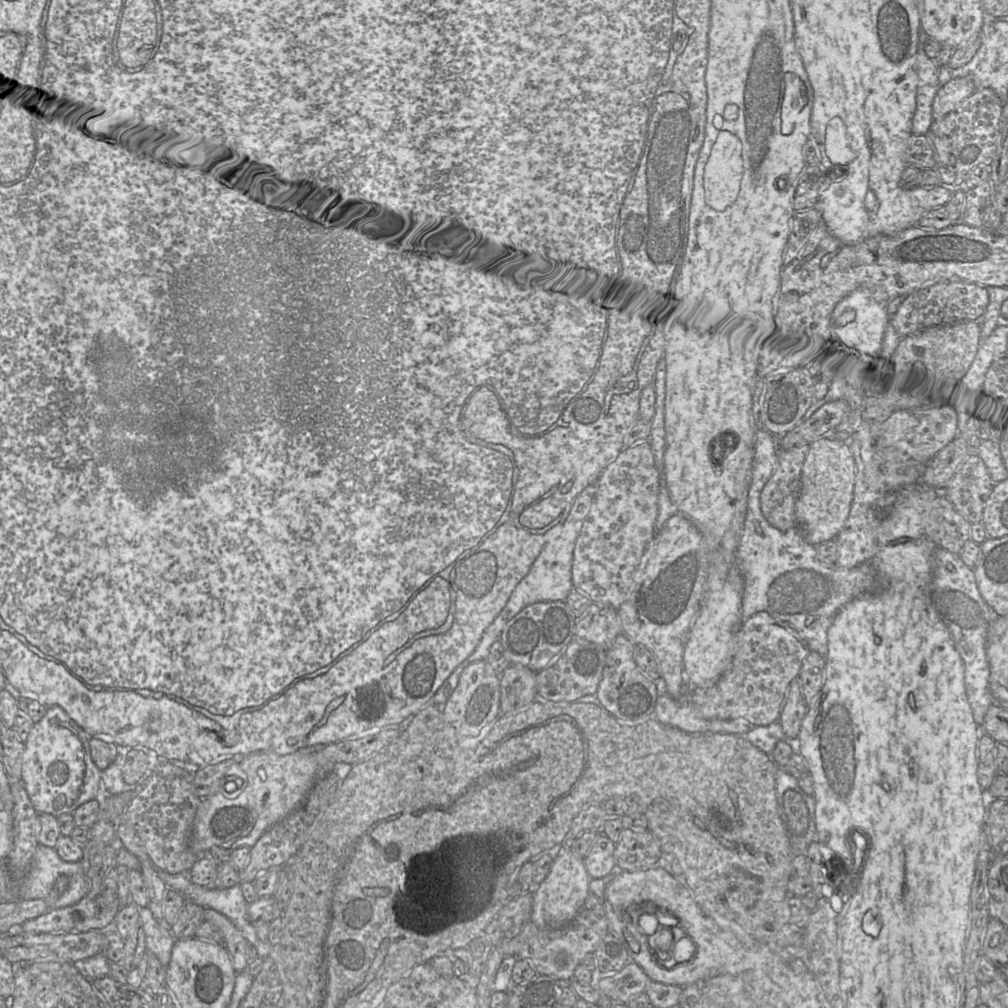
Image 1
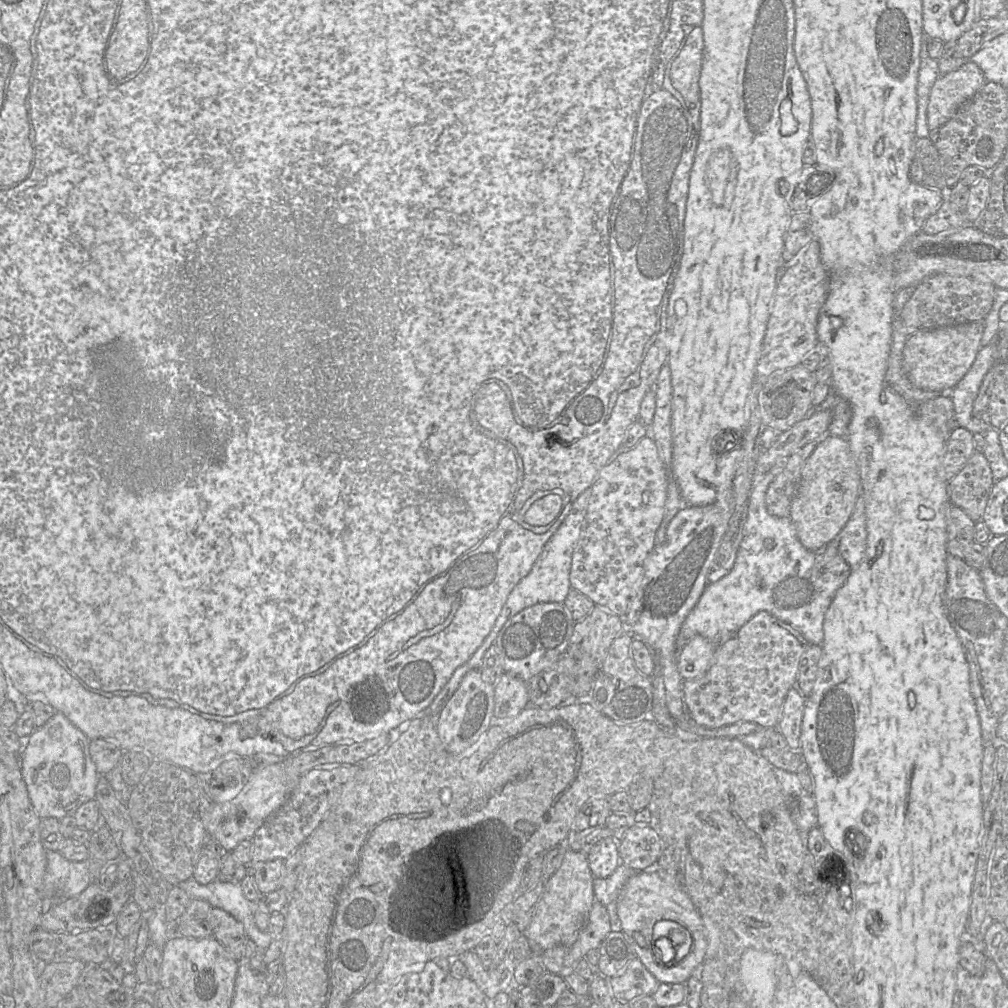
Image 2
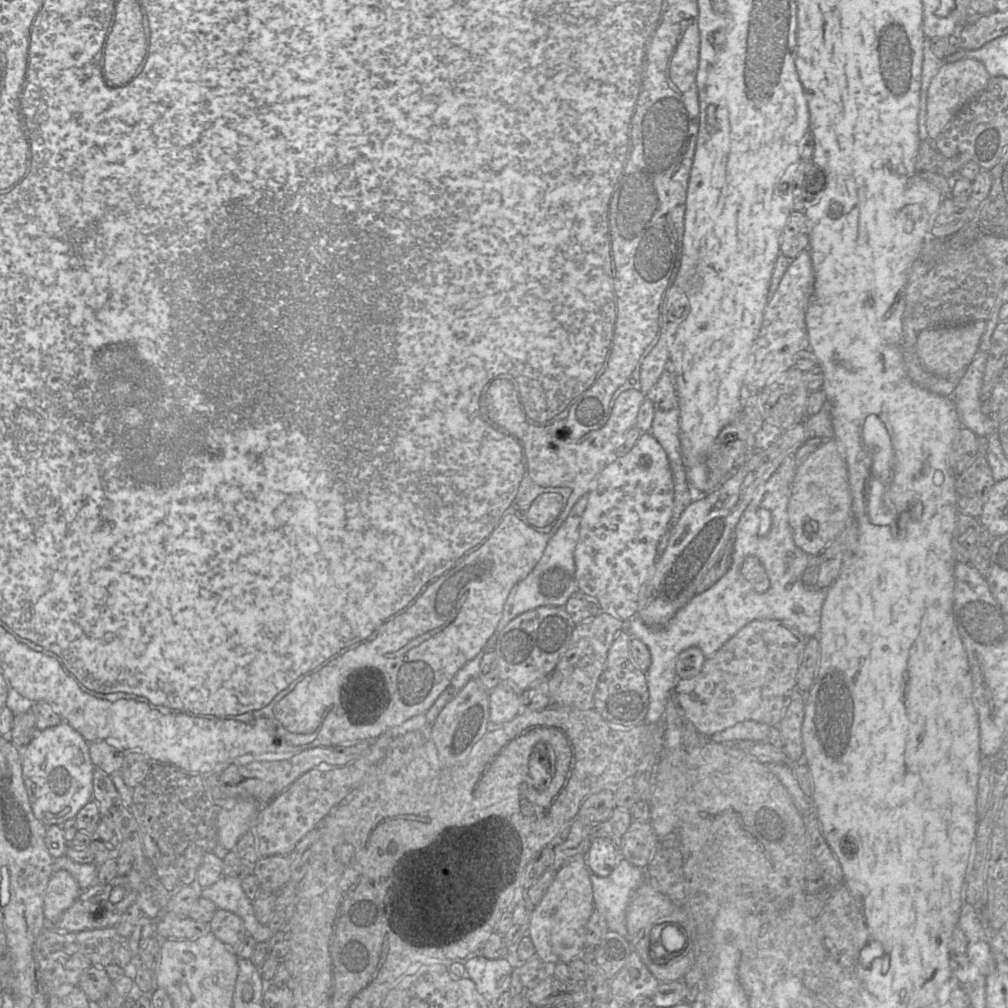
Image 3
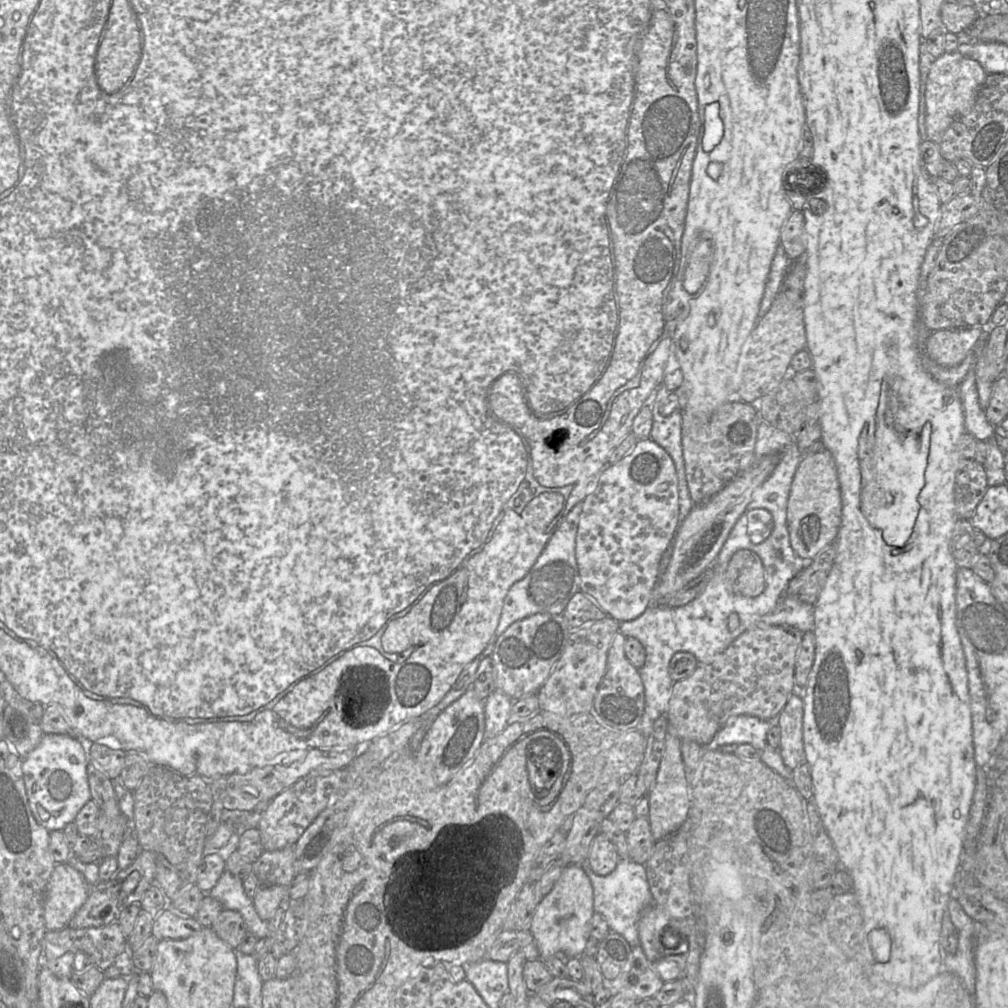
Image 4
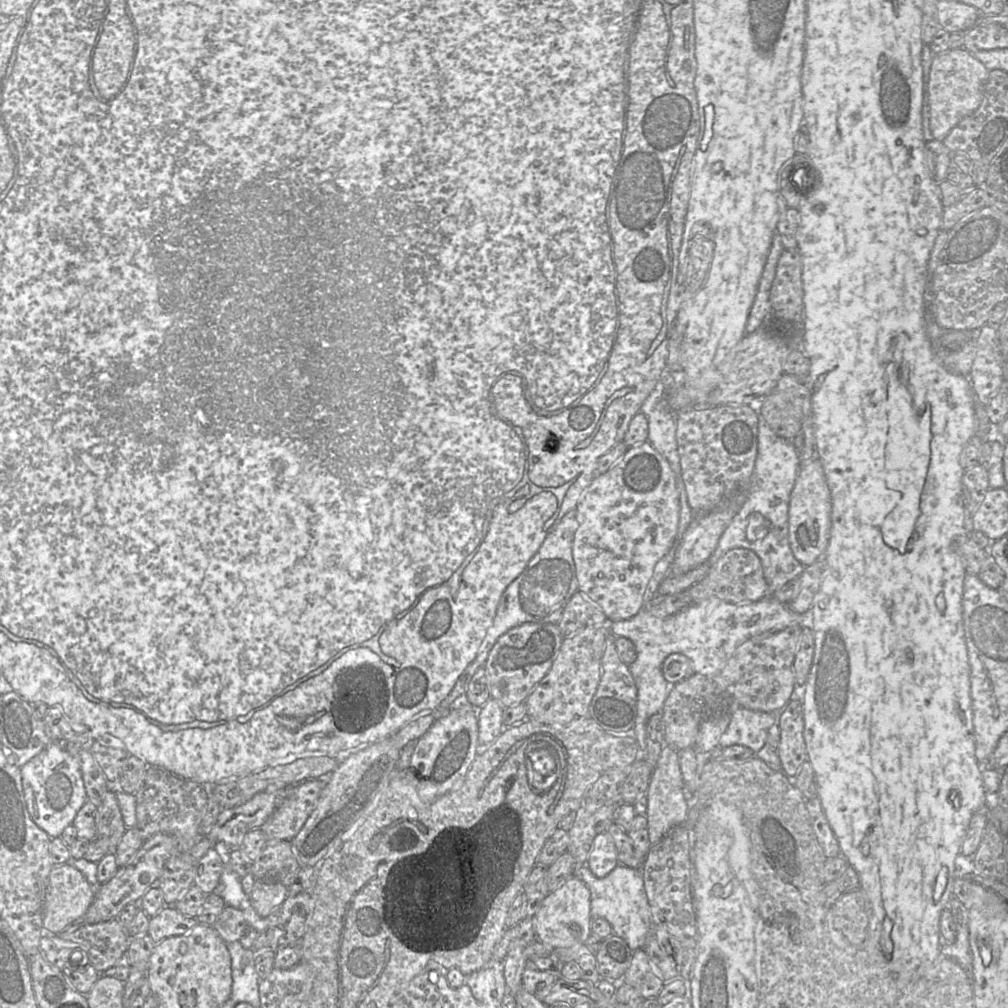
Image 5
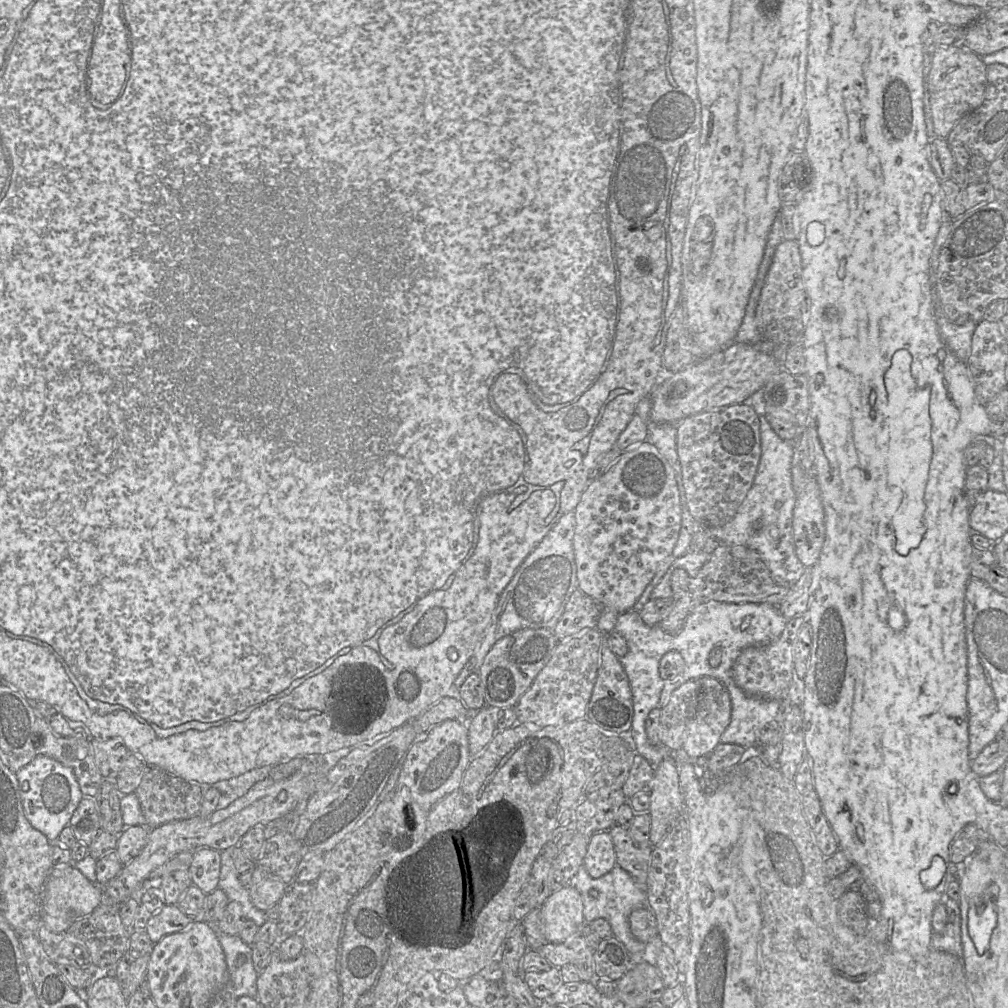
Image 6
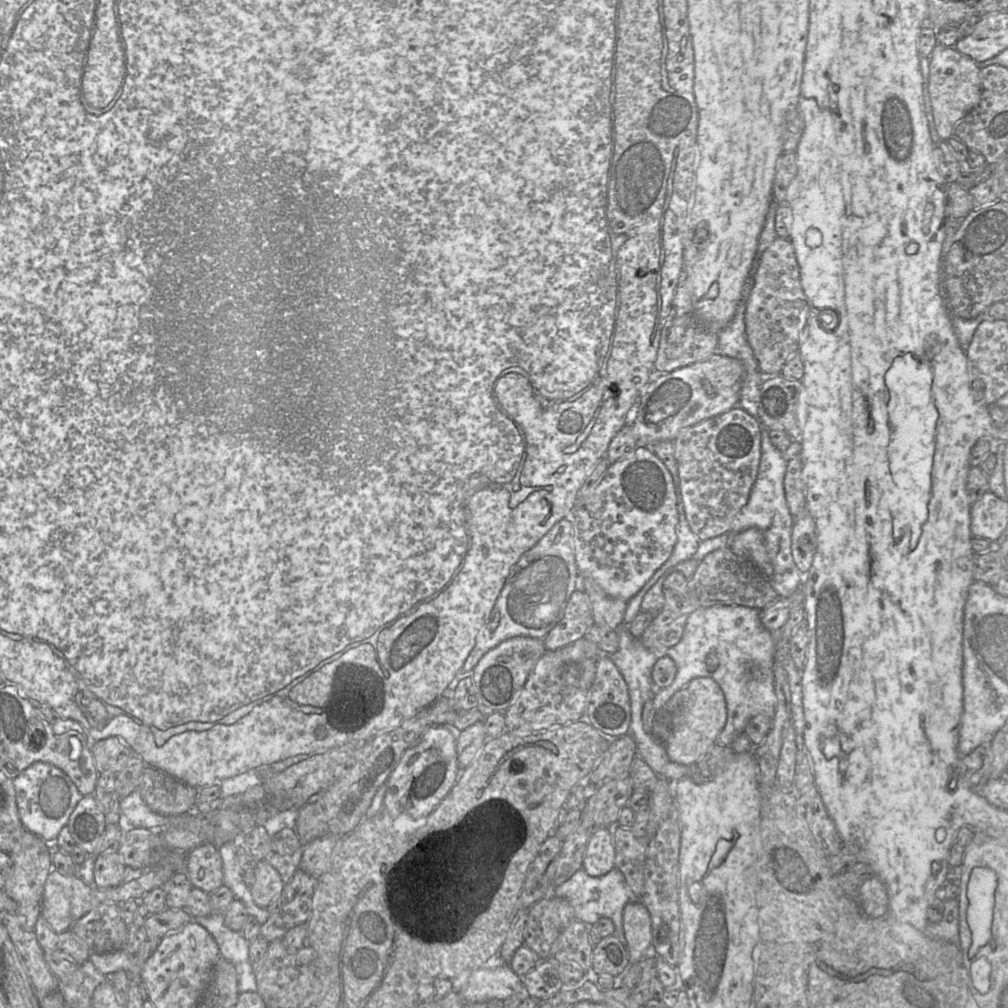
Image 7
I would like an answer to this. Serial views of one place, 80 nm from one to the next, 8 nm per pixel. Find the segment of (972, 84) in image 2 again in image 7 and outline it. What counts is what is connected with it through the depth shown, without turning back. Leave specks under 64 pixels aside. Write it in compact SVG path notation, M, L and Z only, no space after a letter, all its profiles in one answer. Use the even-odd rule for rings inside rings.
M937 45L930 57L929 93L935 127L943 141L952 138L956 125L976 108L981 99L981 92L980 65L955 47Z

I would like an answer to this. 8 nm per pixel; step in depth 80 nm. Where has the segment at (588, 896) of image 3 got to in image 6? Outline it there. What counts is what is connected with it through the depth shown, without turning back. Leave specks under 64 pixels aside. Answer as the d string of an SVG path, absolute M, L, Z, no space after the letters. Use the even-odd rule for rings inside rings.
M566 885L560 890L553 891L549 895L549 897L545 900L540 909L541 909L541 919L544 926L544 935L547 942L555 944L562 943L576 932L582 932L582 931L584 931L585 936L585 925L589 924L586 924L584 920L583 903L581 895L574 887Z

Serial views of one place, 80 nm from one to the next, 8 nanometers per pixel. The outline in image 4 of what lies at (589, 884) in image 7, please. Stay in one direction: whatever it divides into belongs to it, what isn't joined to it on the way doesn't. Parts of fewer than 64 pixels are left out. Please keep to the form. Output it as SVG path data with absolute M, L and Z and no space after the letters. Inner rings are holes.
M588 859L584 860L580 866L590 879L593 888L594 912L605 919L611 932L621 935L632 948L640 946L638 922L645 909L654 904L645 865L630 859L620 859L614 871L607 876L596 875L592 871Z

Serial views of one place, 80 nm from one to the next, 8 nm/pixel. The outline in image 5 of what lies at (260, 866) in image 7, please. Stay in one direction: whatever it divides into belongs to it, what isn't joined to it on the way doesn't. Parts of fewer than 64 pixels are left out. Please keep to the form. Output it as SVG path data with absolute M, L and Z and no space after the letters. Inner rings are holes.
M256 880L250 894L250 902L255 911L267 917L274 908L283 904L288 896L288 887L272 881Z

